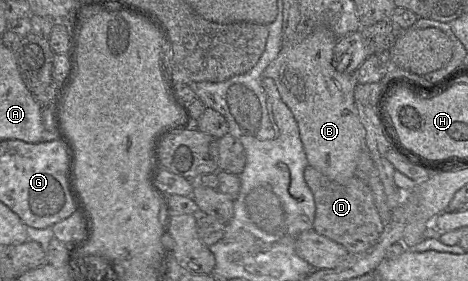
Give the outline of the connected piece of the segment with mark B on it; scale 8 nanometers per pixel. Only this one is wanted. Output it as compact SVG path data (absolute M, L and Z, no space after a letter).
M316 28L312 33L310 33L306 38L304 38L299 43L284 43L283 41L283 45L278 56L265 69L265 76L273 79L282 101L288 106L298 124L300 139L303 144L308 164L315 168L316 170L318 170L319 172L321 172L330 180L337 183L345 183L347 182L347 180L355 176L355 171L358 165L358 157L363 150L366 150L365 149L366 131L359 119L358 111L356 108L354 91L358 83L354 77L354 73L353 74L340 73L332 65L333 50L337 41L338 37L328 28Z

